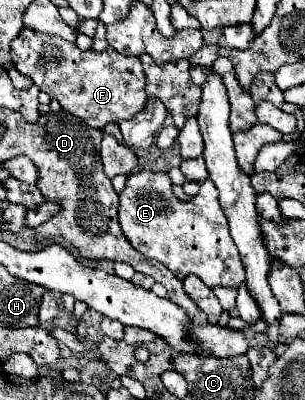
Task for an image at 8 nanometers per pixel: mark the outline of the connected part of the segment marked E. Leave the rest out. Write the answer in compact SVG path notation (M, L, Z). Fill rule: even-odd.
M135 172L129 176L127 188L119 194L119 222L135 250L165 264L179 280L187 274L195 274L209 288L239 288L241 282L245 282L245 268L229 234L227 216L221 210L217 188L211 180L201 182L199 194L193 200L183 202L171 192L171 180L165 172Z

